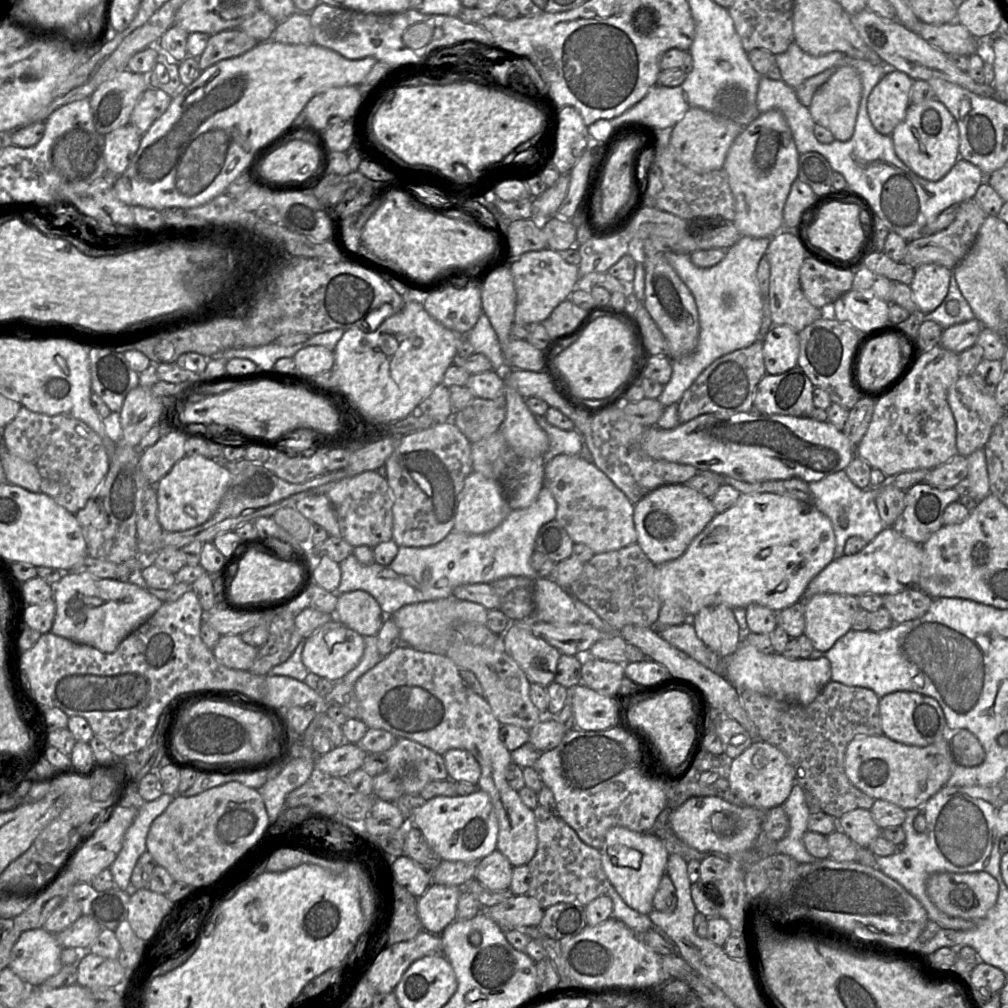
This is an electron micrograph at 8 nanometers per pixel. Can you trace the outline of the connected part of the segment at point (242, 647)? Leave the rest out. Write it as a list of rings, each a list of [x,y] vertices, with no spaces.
[[[221,635],[212,653],[219,663],[228,668],[249,670],[258,648],[245,643],[240,635]]]

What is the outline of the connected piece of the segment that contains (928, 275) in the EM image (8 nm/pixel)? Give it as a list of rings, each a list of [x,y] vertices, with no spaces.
[[[937,263],[923,264],[915,268],[910,288],[921,314],[934,311],[944,301],[952,273],[952,269]]]

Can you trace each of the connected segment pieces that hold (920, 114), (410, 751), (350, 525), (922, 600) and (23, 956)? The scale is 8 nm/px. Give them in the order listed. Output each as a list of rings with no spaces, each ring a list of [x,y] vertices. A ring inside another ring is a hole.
[[[938,99],[910,103],[905,118],[891,133],[898,158],[916,174],[929,181],[942,179],[959,159],[959,129],[953,115]]]
[[[398,738],[384,754],[387,758],[387,771],[399,779],[404,794],[417,795],[429,782],[449,778],[443,755],[410,739]]]
[[[365,471],[353,477],[346,477],[330,488],[326,495],[334,508],[341,537],[350,545],[373,548],[392,539],[393,496],[386,478],[377,471]]]
[[[918,588],[881,596],[883,607],[889,611],[894,623],[903,623],[922,617],[928,611],[933,600]]]
[[[44,928],[25,931],[12,949],[9,968],[29,988],[40,987],[62,969],[62,949],[55,935]]]

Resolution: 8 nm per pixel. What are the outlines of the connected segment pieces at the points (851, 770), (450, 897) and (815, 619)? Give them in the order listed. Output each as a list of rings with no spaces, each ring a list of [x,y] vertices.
[[[885,735],[856,736],[845,751],[844,767],[851,783],[875,800],[886,800],[904,810],[923,806],[949,780],[954,766],[950,736],[925,747],[902,744]]]
[[[431,884],[417,900],[417,912],[423,929],[434,935],[456,920],[461,887]]]
[[[822,593],[806,598],[804,609],[804,634],[816,650],[827,651],[852,629],[854,616],[860,606],[855,596]]]

